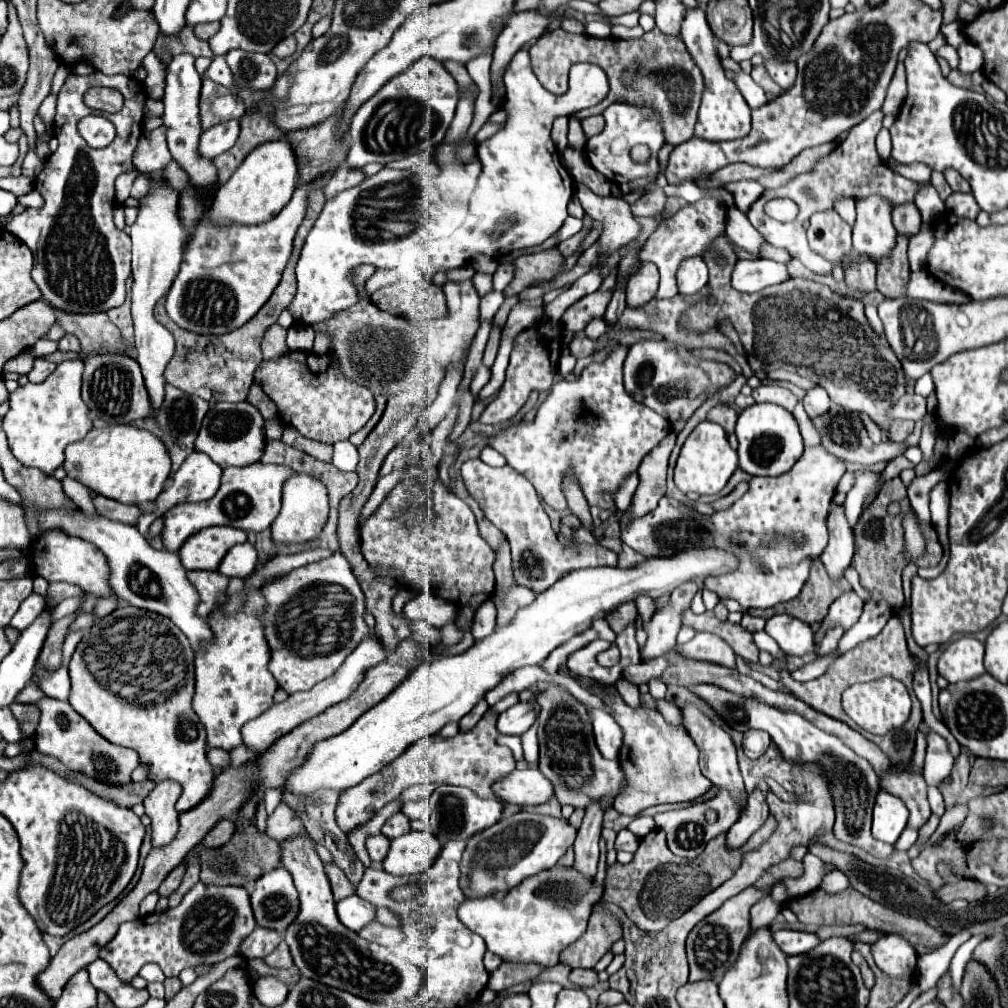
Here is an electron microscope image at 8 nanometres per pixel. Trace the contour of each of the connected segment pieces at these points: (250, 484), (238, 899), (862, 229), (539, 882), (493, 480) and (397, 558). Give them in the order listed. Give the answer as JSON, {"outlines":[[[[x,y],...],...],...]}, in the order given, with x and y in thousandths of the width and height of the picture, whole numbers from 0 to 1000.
{"outlines":[[[[254,458],[250,462],[242,464],[224,464],[220,468],[220,480],[212,494],[204,498],[194,498],[194,500],[177,500],[169,508],[165,508],[165,518],[161,526],[161,536],[163,544],[169,548],[177,548],[179,542],[187,532],[192,528],[198,528],[200,524],[206,522],[230,522],[238,526],[250,526],[250,528],[260,528],[264,526],[272,514],[278,508],[278,494],[280,494],[280,480],[284,478],[286,472],[290,472],[292,466],[286,462],[274,462],[274,460],[260,460]]],[[[196,875],[175,901],[123,915],[109,937],[99,942],[99,950],[111,958],[119,972],[127,976],[147,954],[157,956],[165,968],[177,968],[187,958],[216,956],[238,946],[238,933],[242,933],[242,929],[246,929],[252,921],[254,913],[250,909],[244,881],[204,879]]],[[[863,194],[849,200],[849,210],[851,214],[845,226],[847,250],[851,254],[861,254],[867,260],[877,258],[889,242],[885,204],[873,194]]],[[[554,861],[536,865],[532,869],[522,871],[518,877],[508,881],[500,893],[490,891],[476,891],[476,893],[462,893],[454,901],[454,911],[460,915],[468,925],[476,927],[486,944],[494,946],[502,954],[534,954],[542,960],[554,956],[556,944],[571,935],[579,925],[583,911],[587,907],[589,895],[595,893],[599,879],[591,879],[587,873],[573,867],[569,861]]],[[[475,454],[464,456],[457,462],[457,472],[468,492],[478,492],[472,498],[476,500],[484,516],[492,524],[496,524],[502,536],[506,538],[508,567],[512,579],[522,581],[534,589],[540,587],[544,581],[548,581],[556,571],[563,569],[565,565],[581,562],[611,562],[613,550],[595,540],[579,540],[573,536],[558,540],[552,528],[546,526],[546,514],[540,508],[530,482],[505,461],[487,463]]],[[[415,474],[401,476],[387,486],[373,510],[365,514],[359,522],[359,550],[369,562],[395,563],[401,571],[399,579],[411,587],[429,585],[433,587],[433,591],[456,603],[474,603],[490,587],[490,546],[484,542],[482,536],[476,534],[468,506],[435,476],[427,484],[433,514],[427,516],[423,512],[419,514],[417,510],[417,520],[413,520],[413,524],[401,524],[401,520],[393,516],[395,508],[399,508],[401,504],[423,498],[423,484],[425,478]]]]}

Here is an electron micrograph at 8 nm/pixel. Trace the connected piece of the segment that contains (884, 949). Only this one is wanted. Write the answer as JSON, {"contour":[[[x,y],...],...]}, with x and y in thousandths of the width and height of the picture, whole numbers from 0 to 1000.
{"contour":[[[879,927],[871,935],[865,937],[865,946],[869,956],[881,968],[907,968],[911,946],[905,937],[893,927]]]}

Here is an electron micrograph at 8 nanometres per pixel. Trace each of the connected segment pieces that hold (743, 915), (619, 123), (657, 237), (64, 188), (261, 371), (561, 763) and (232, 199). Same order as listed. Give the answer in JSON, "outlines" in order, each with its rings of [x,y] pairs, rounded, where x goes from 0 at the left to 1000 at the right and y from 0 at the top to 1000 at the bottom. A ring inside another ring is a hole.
{"outlines":[[[[744,879],[736,887],[726,889],[722,895],[718,895],[710,905],[694,913],[681,933],[681,946],[683,946],[683,958],[685,958],[685,974],[690,972],[710,972],[710,976],[716,972],[718,964],[728,958],[734,938],[744,927],[744,901],[750,897],[750,893],[756,893],[758,889],[764,889],[766,881],[750,881]]],[[[613,99],[599,109],[599,117],[601,117],[601,127],[593,135],[585,137],[579,147],[579,153],[585,159],[585,163],[609,183],[623,183],[631,177],[651,175],[655,169],[653,152],[659,145],[659,127],[655,121],[655,113],[641,101],[633,103],[633,101]],[[631,143],[645,145],[646,154],[643,163],[631,163],[625,159],[625,147]]],[[[698,196],[690,202],[683,202],[675,206],[667,216],[655,222],[655,226],[641,238],[641,242],[635,248],[635,256],[647,260],[653,266],[655,279],[652,296],[666,296],[669,292],[673,292],[671,268],[675,260],[687,254],[696,254],[696,250],[704,246],[706,238],[718,232],[718,216],[720,216],[720,204],[708,196]],[[694,214],[696,214],[696,224],[694,224]]],[[[67,71],[63,85],[58,93],[58,107],[56,107],[56,119],[54,119],[54,135],[58,137],[58,149],[46,159],[46,165],[42,169],[42,173],[38,175],[38,183],[40,185],[40,192],[46,198],[42,206],[28,206],[26,210],[14,214],[8,222],[6,228],[12,230],[18,238],[22,238],[34,252],[34,266],[32,266],[32,278],[36,280],[36,284],[42,290],[42,296],[56,308],[62,310],[105,310],[109,306],[115,306],[123,300],[125,296],[125,276],[129,274],[129,234],[125,230],[119,230],[113,224],[111,218],[111,208],[113,208],[113,179],[127,169],[133,169],[131,163],[131,151],[137,143],[137,137],[141,133],[141,107],[145,101],[145,93],[143,87],[127,75],[115,73],[115,75],[105,75],[101,71],[93,71],[89,75],[79,75],[73,71]],[[87,87],[111,87],[121,91],[123,95],[123,105],[119,111],[115,113],[105,113],[105,111],[97,111],[87,107],[81,101],[81,95]],[[87,113],[101,113],[103,117],[107,117],[113,125],[115,125],[115,137],[107,147],[99,147],[93,149],[89,145],[85,145],[85,141],[79,137],[75,123],[79,117],[87,115]]],[[[288,349],[278,355],[262,357],[254,369],[252,379],[274,401],[276,413],[284,423],[294,425],[300,433],[321,440],[343,437],[355,429],[369,413],[373,399],[365,385],[341,375],[335,369],[329,351],[313,353],[312,349]]],[[[544,685],[532,692],[536,698],[536,720],[534,720],[534,736],[536,736],[536,754],[534,764],[546,774],[550,782],[550,790],[556,798],[565,798],[569,802],[581,802],[587,796],[595,796],[599,790],[611,792],[619,782],[619,766],[613,756],[601,754],[591,738],[587,728],[587,716],[579,700],[569,694],[565,688],[558,685]]],[[[270,139],[264,143],[258,143],[254,149],[250,149],[238,167],[216,187],[214,198],[210,202],[208,218],[216,224],[222,224],[226,220],[234,222],[260,222],[270,218],[290,196],[290,190],[294,188],[296,179],[296,167],[294,167],[294,153],[290,151],[290,143],[286,139]]]]}

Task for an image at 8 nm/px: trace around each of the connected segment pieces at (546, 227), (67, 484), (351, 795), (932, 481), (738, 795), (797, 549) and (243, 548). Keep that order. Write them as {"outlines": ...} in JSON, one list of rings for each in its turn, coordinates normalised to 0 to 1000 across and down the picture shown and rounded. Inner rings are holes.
{"outlines":[[[[516,50],[508,58],[500,73],[500,83],[502,95],[498,107],[504,113],[500,127],[496,127],[488,137],[474,141],[472,145],[474,157],[478,161],[478,173],[466,198],[474,198],[480,204],[476,204],[476,210],[470,208],[470,212],[462,214],[462,220],[456,226],[456,256],[448,256],[448,238],[446,254],[442,254],[444,258],[440,258],[438,254],[442,248],[442,240],[437,240],[437,244],[431,238],[427,240],[429,250],[423,252],[423,256],[429,270],[444,270],[448,266],[466,262],[468,256],[476,252],[494,256],[502,254],[508,248],[534,244],[544,234],[554,230],[563,214],[562,204],[569,190],[565,183],[558,179],[554,163],[544,151],[552,149],[546,139],[548,121],[554,115],[567,115],[577,107],[591,105],[603,93],[601,73],[589,63],[569,63],[565,67],[563,93],[550,95],[534,81],[532,73],[528,71],[524,50]],[[488,230],[496,230],[496,234],[490,238],[486,234]]],[[[67,472],[62,476],[62,486],[67,494],[71,494],[83,508],[93,508],[93,500],[91,500],[91,494],[89,494],[89,488],[83,480],[75,478],[75,476],[69,476]]],[[[482,708],[472,722],[466,726],[456,726],[450,732],[437,732],[435,728],[427,730],[431,736],[415,734],[413,738],[405,740],[397,752],[387,756],[377,766],[365,770],[365,774],[359,774],[357,778],[345,782],[339,786],[335,800],[333,800],[333,813],[335,819],[347,827],[355,819],[363,817],[379,800],[383,800],[387,794],[393,794],[399,784],[421,778],[421,776],[442,776],[448,780],[462,780],[470,784],[478,792],[492,792],[488,786],[488,776],[502,770],[512,762],[512,754],[508,750],[508,744],[502,740],[494,740],[494,724],[492,724],[492,708]]],[[[937,462],[921,468],[919,472],[909,472],[909,474],[903,478],[903,482],[901,482],[901,494],[903,494],[903,498],[905,498],[905,504],[907,504],[909,512],[911,512],[915,518],[923,518],[923,506],[921,506],[923,486],[933,478],[935,472],[937,472]]],[[[681,700],[679,704],[679,720],[683,724],[683,728],[687,730],[688,738],[692,740],[694,744],[694,762],[696,762],[696,768],[706,776],[710,778],[712,782],[718,782],[724,786],[726,792],[732,794],[734,798],[734,810],[738,808],[738,802],[740,802],[740,794],[742,794],[742,788],[738,784],[738,776],[736,776],[736,768],[732,764],[732,756],[730,756],[730,742],[728,742],[728,736],[724,732],[722,726],[718,726],[714,720],[708,720],[704,712],[700,712],[694,704],[690,704],[688,700]]],[[[817,442],[798,444],[796,454],[776,472],[770,474],[746,474],[744,486],[730,496],[722,506],[698,512],[690,506],[667,496],[657,494],[653,502],[637,512],[635,516],[625,516],[615,526],[615,534],[627,546],[641,554],[667,552],[679,544],[690,542],[710,542],[730,548],[734,562],[730,567],[702,573],[698,583],[708,585],[714,593],[726,593],[734,597],[738,605],[742,603],[766,603],[774,597],[790,593],[802,575],[804,560],[810,556],[821,540],[821,524],[817,512],[839,462],[829,452],[823,452]],[[784,528],[798,528],[800,538],[796,542],[786,542],[780,532]]],[[[242,538],[242,540],[230,542],[224,548],[224,552],[220,554],[220,558],[216,562],[216,567],[220,567],[226,573],[232,573],[232,571],[242,573],[242,571],[250,569],[254,558],[256,558],[254,544],[248,538]]]]}

